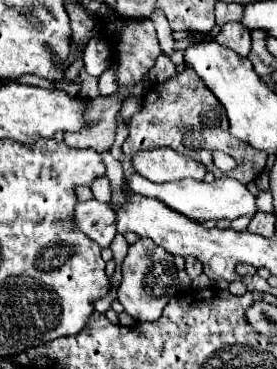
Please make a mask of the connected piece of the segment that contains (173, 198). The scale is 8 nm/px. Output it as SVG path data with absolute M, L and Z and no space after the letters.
M134 173L126 179L126 187L142 197L152 197L162 201L166 207L170 207L172 211L186 215L192 221L208 221L208 219L238 219L242 215L254 215L256 213L256 199L254 195L236 179L230 177L222 177L222 179L214 179L212 183L206 181L196 181L196 179L180 179L180 181L168 181L168 183L152 183L146 177Z

